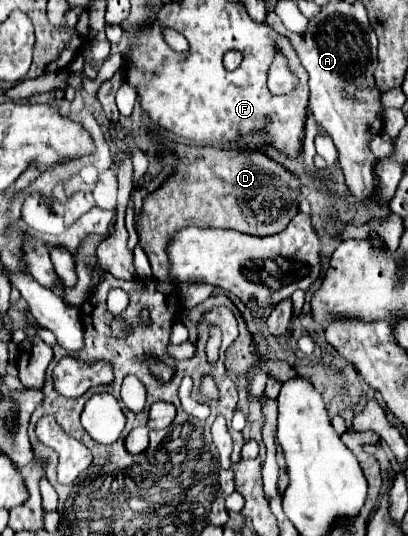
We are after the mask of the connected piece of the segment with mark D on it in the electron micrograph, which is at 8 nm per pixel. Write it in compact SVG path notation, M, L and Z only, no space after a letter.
M163 143L165 149L171 149L175 155L177 155L177 167L175 171L167 177L167 183L161 183L161 187L157 187L153 193L147 193L145 199L143 199L143 207L141 207L141 213L137 215L137 235L139 235L139 243L145 251L145 255L149 257L149 263L153 267L153 275L155 279L159 281L173 281L173 277L169 275L169 261L167 261L167 253L163 251L165 249L165 243L167 239L187 227L187 225L201 225L201 227L219 227L219 229L235 229L235 231L259 231L261 237L265 235L275 235L279 231L283 231L287 227L287 223L299 213L299 203L297 203L297 197L301 195L301 181L299 177L295 177L289 169L281 167L279 163L267 159L265 153L261 153L259 149L253 149L253 151L219 151L219 149L211 149L211 147L195 147L195 145L183 145L183 143Z

